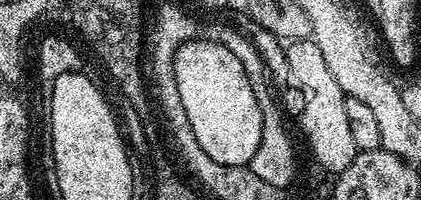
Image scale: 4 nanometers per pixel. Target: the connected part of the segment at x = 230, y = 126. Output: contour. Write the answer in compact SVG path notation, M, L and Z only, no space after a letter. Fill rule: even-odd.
M195 38L176 49L174 68L180 99L201 149L216 163L247 167L260 146L262 115L240 58L217 40Z

